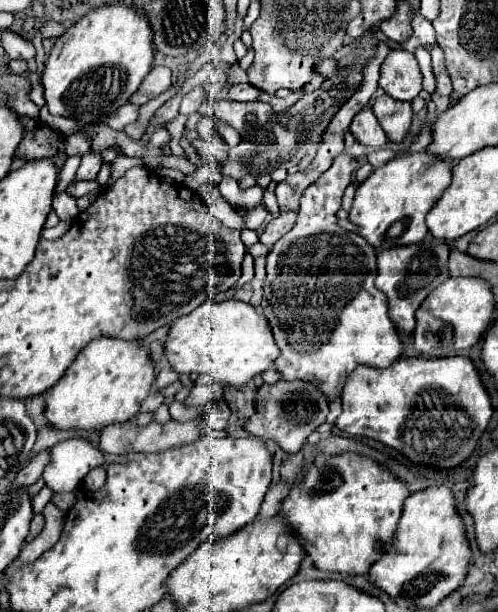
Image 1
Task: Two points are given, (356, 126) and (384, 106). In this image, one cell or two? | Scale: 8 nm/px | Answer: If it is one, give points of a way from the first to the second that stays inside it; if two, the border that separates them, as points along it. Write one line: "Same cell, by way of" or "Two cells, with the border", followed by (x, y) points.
Two cells, with the border (372, 106), (373, 111), (375, 112), (375, 115), (378, 117), (379, 123), (383, 128), (383, 131), (386, 133), (388, 141)

